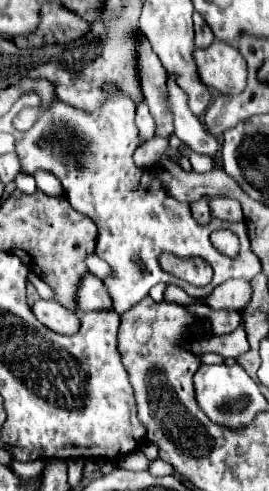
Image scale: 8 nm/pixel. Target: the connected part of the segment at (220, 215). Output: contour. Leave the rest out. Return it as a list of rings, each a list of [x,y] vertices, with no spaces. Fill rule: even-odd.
[[[215,197],[211,201],[211,215],[217,219],[225,221],[243,221],[243,209],[237,199],[227,199],[227,197]]]

